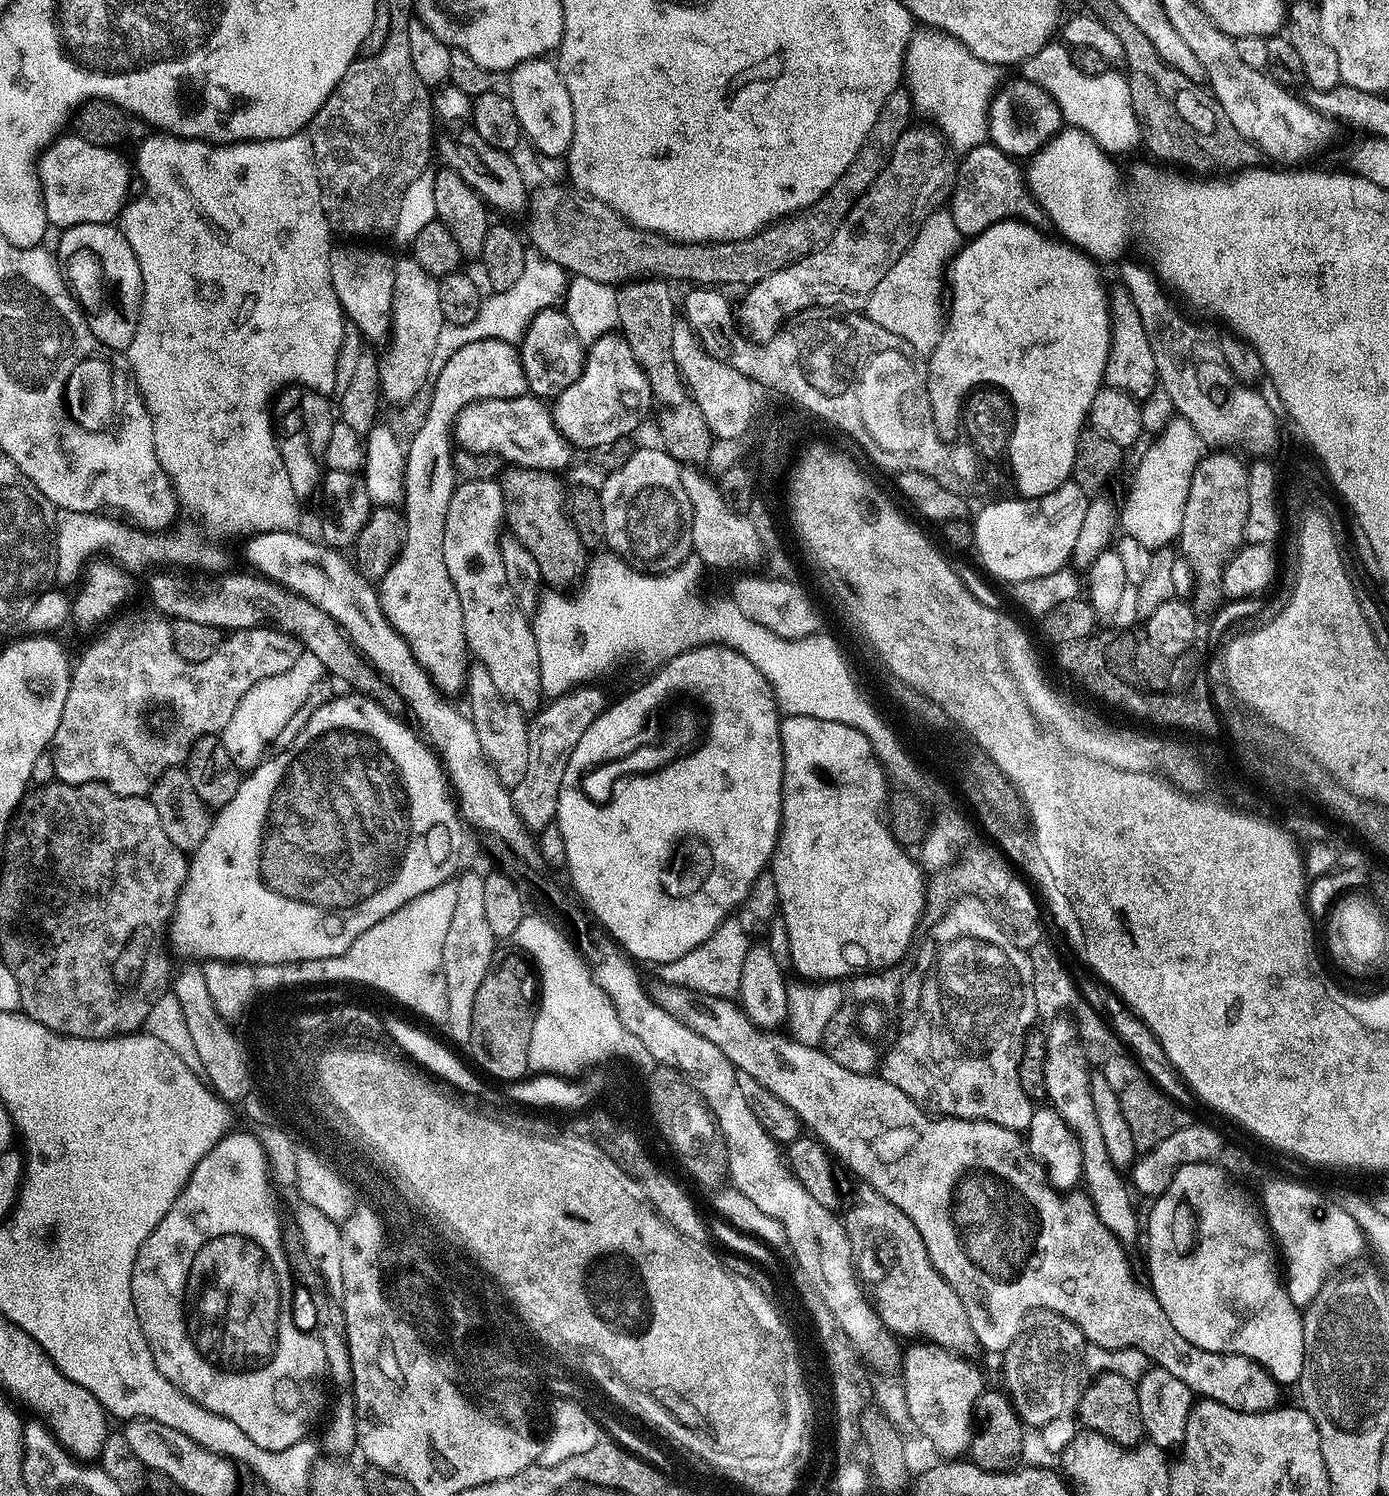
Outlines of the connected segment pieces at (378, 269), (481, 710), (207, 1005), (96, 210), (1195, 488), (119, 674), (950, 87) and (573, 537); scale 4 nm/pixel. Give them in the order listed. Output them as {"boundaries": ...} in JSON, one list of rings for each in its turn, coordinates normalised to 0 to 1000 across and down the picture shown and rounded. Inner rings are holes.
{"boundaries":[[[[248,162],[248,164],[240,165],[238,170],[238,186],[240,191],[240,197],[245,201],[245,205],[253,216],[266,228],[276,228],[280,224],[282,218],[282,200],[284,199],[284,183],[285,174],[279,172],[274,166],[261,166],[259,162]]],[[[343,443],[338,446],[335,465],[336,463],[338,473],[336,473],[336,475],[338,477],[341,488],[344,491],[344,496],[347,496],[347,504],[350,504],[350,507],[354,510],[356,517],[359,517],[359,523],[361,523],[361,525],[364,525],[366,528],[370,527],[373,525],[373,523],[376,523],[382,507],[381,479],[372,471],[363,467],[363,465],[360,463],[359,459],[356,459],[356,456],[353,454],[353,448],[350,448],[350,445],[347,443]]],[[[135,646],[124,658],[125,664],[130,668],[134,684],[140,697],[142,704],[148,715],[148,722],[159,735],[168,738],[177,735],[182,724],[181,710],[176,698],[171,695],[163,682],[161,682],[152,669],[146,649],[141,646]]],[[[54,90],[44,90],[32,102],[27,108],[27,112],[35,150],[41,150],[45,153],[53,152],[57,150],[81,150],[83,144],[84,146],[89,142],[94,134],[92,122],[94,122],[95,118],[92,116],[91,108],[85,102],[86,101],[79,99],[68,98]]],[[[884,301],[868,303],[860,314],[860,320],[857,320],[857,330],[851,344],[848,369],[858,382],[857,403],[864,410],[875,410],[882,403],[881,379],[896,363],[896,355],[900,341],[899,314],[892,306]]],[[[109,408],[107,409],[91,409],[84,411],[74,420],[76,422],[58,437],[58,442],[55,444],[54,442],[51,445],[52,455],[48,464],[48,472],[45,472],[45,480],[42,483],[42,488],[36,498],[36,505],[37,503],[37,513],[40,515],[40,521],[42,523],[71,523],[77,525],[82,531],[106,533],[109,530],[111,523],[120,513],[130,513],[135,509],[137,501],[143,493],[161,490],[163,483],[166,483],[166,477],[168,477],[171,469],[174,469],[174,467],[177,464],[177,461],[180,461],[180,459],[183,459],[189,453],[197,453],[197,451],[203,451],[203,448],[209,448],[209,445],[212,445],[212,443],[215,443],[217,431],[213,425],[199,418],[171,420],[159,427],[157,434],[154,434],[154,437],[151,437],[151,440],[148,440],[148,443],[140,444],[140,443],[134,443],[134,440],[131,440],[131,437],[128,437],[128,434],[125,434],[125,426],[122,422],[122,417],[117,411]]],[[[662,17],[657,21],[654,28],[649,53],[654,64],[657,65],[657,73],[669,80],[666,81],[680,92],[683,100],[693,103],[712,93],[711,75],[721,56],[720,48],[721,46],[718,43],[704,39],[689,24],[685,24],[679,19]]],[[[372,311],[364,312],[359,319],[365,355],[371,358],[382,370],[384,370],[389,376],[389,386],[396,388],[399,392],[417,387],[424,375],[420,364],[416,360],[416,354],[413,354],[412,346],[409,344],[407,326],[403,324],[403,320],[400,316]]]]}

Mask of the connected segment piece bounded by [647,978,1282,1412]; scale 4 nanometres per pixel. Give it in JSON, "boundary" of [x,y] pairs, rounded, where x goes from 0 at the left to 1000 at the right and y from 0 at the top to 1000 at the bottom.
{"boundary":[[[474,654],[470,655],[470,658],[467,657],[466,661],[472,671],[477,672],[477,675],[479,675],[479,678],[488,680],[488,683],[497,686],[497,689],[500,689],[500,691],[505,691],[505,694],[514,697],[514,699],[517,699],[517,702],[520,702],[520,705],[523,705],[523,707],[526,707],[531,717],[535,718],[536,720],[539,719],[538,721],[541,724],[549,725],[560,735],[566,737],[575,747],[578,753],[583,755],[584,759],[587,759],[604,777],[605,775],[615,785],[620,786],[628,793],[627,796],[630,799],[647,806],[647,809],[649,809],[649,811],[652,811],[652,814],[655,814],[655,817],[658,817],[658,820],[661,820],[661,825],[664,825],[664,830],[667,830],[670,844],[675,849],[675,852],[678,852],[680,857],[685,860],[687,865],[690,865],[690,868],[695,876],[695,881],[698,881],[698,886],[701,889],[703,899],[706,902],[709,901],[710,903],[718,904],[718,905],[725,904],[730,897],[730,894],[734,891],[737,880],[747,874],[755,874],[770,881],[776,886],[783,898],[790,898],[794,901],[819,901],[822,902],[822,905],[825,905],[832,914],[842,916],[842,918],[845,918],[845,921],[849,921],[850,924],[854,924],[854,926],[857,926],[857,929],[862,934],[880,937],[880,940],[886,940],[886,943],[891,943],[892,944],[914,944],[922,938],[922,926],[919,925],[917,920],[906,910],[891,905],[880,905],[879,904],[865,902],[862,900],[860,900],[860,897],[854,897],[854,894],[851,894],[851,892],[848,892],[848,889],[845,889],[845,886],[842,886],[842,881],[839,881],[839,876],[837,876],[837,873],[834,873],[834,868],[830,865],[829,860],[823,855],[821,856],[818,854],[818,850],[815,848],[814,844],[812,843],[812,837],[809,835],[811,834],[795,819],[793,814],[789,811],[789,807],[783,796],[772,795],[764,799],[755,791],[754,785],[751,778],[740,769],[738,760],[735,757],[709,749],[675,747],[658,737],[652,731],[649,731],[649,729],[647,729],[647,726],[641,726],[641,723],[638,723],[636,719],[618,718],[615,715],[609,715],[609,713],[603,713],[603,710],[600,710],[600,707],[595,706],[593,700],[584,701],[577,697],[571,695],[569,692],[561,693],[562,691],[561,689],[547,687],[536,677],[532,670],[528,670],[526,668],[497,663],[495,660],[487,658],[481,658]]]}

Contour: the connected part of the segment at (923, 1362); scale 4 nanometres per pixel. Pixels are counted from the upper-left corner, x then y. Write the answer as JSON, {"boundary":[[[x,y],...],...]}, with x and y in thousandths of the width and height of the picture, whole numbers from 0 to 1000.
{"boundary":[[[659,897],[657,902],[652,903],[649,906],[649,924],[652,929],[652,939],[654,940],[655,947],[662,954],[667,962],[672,965],[680,975],[691,975],[700,967],[701,959],[701,945],[704,934],[710,930],[708,920],[699,912],[699,908],[693,906],[677,901],[676,898],[670,897]]]}

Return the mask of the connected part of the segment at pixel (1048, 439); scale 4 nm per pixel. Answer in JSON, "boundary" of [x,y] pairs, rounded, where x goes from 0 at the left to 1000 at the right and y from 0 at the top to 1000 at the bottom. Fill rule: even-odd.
{"boundary":[[[722,147],[710,154],[707,156],[699,158],[688,169],[684,177],[684,195],[685,193],[685,206],[682,207],[680,223],[675,231],[667,239],[668,260],[670,261],[670,271],[672,274],[672,285],[675,287],[677,294],[685,291],[688,289],[688,267],[691,262],[697,259],[700,254],[720,254],[720,257],[726,257],[729,259],[729,265],[731,265],[731,270],[734,270],[734,286],[731,286],[731,316],[728,319],[735,332],[749,332],[756,330],[770,321],[773,306],[775,305],[775,296],[778,295],[778,290],[782,285],[783,275],[788,269],[788,263],[795,257],[796,239],[801,228],[801,212],[798,211],[798,196],[795,195],[795,190],[792,188],[790,174],[783,169],[765,160],[757,160],[754,155],[748,155],[744,151],[737,150],[734,147]]]}

